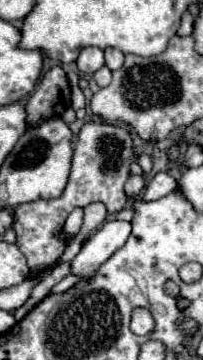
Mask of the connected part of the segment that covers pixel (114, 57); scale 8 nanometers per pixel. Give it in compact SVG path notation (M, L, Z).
M106 48L106 66L110 70L118 70L124 64L124 54L118 48Z

